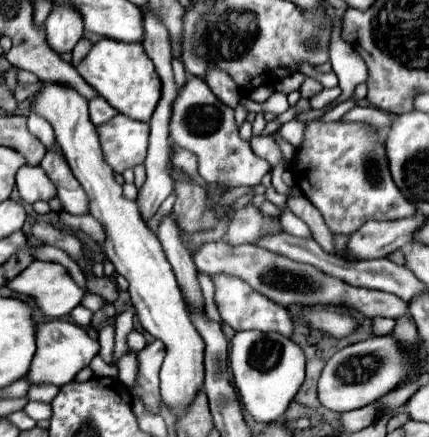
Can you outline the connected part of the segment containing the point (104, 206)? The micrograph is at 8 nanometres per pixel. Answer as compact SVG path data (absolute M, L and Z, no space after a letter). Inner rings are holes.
M45 82L41 92L31 98L31 110L39 110L39 114L43 114L43 118L47 118L53 126L55 140L61 146L73 176L79 180L89 198L89 214L105 230L105 254L113 262L117 274L125 276L129 282L131 302L137 310L141 326L167 346L167 356L161 366L161 398L169 412L179 418L203 390L203 338L199 338L199 332L191 326L171 264L167 262L159 240L143 222L137 204L127 200L121 186L115 182L113 170L103 158L97 128L89 120L87 100L79 98L75 90Z

